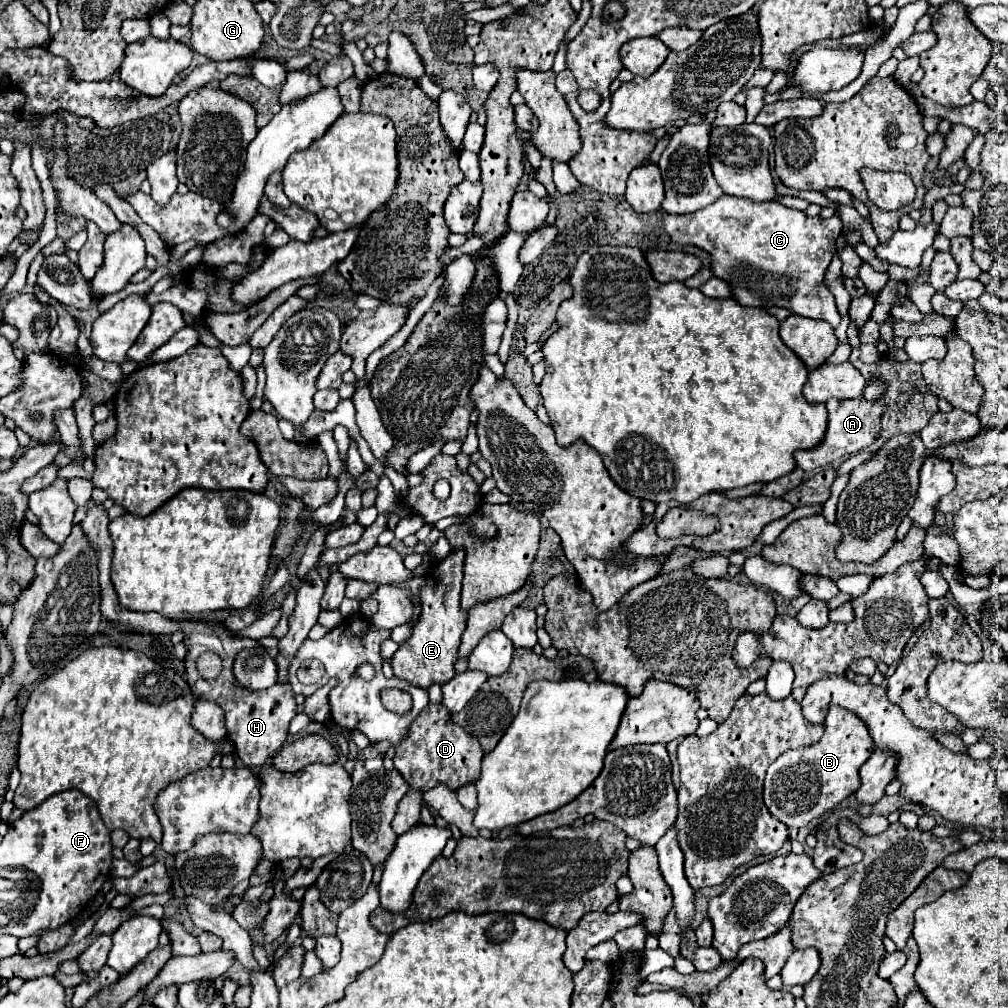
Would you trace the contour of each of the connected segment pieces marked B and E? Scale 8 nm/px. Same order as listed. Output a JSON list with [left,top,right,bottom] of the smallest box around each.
[[764,706,874,828],[392,552,466,690]]

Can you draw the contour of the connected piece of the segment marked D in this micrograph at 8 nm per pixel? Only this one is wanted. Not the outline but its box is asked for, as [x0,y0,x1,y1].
[394,704,484,792]

